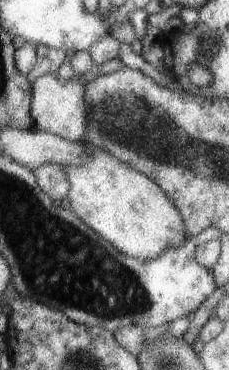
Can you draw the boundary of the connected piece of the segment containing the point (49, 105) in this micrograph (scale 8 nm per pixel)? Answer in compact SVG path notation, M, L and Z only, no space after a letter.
M56 72L37 77L31 83L32 88L30 89L28 108L30 118L33 120L32 126L39 131L46 131L63 139L71 141L81 140L84 137L85 130L85 106L81 99L84 85L82 82L75 80L74 76L65 81L58 80L58 78L56 78Z

